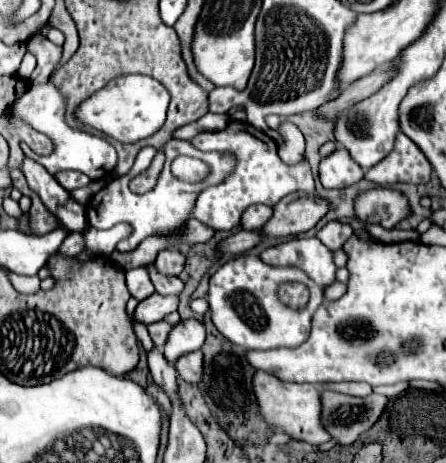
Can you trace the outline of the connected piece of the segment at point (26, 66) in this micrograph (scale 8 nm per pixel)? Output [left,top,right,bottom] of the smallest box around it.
[17,52,35,80]

